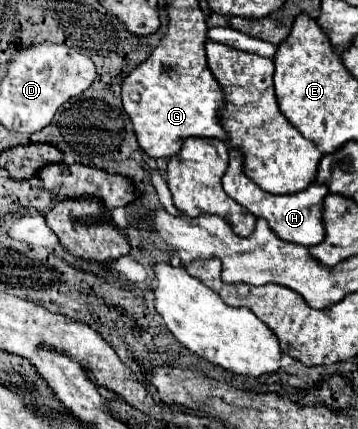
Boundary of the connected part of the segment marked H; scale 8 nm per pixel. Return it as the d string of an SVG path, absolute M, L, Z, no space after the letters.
M235 148L229 150L229 168L223 178L223 190L243 208L247 208L255 218L265 218L273 232L287 242L303 244L303 246L313 246L319 244L325 236L323 230L323 220L321 220L321 208L323 208L323 198L327 196L327 186L311 184L307 190L297 192L297 194L285 194L285 196L275 196L265 190L261 190L257 184L253 184L243 170L243 154Z

